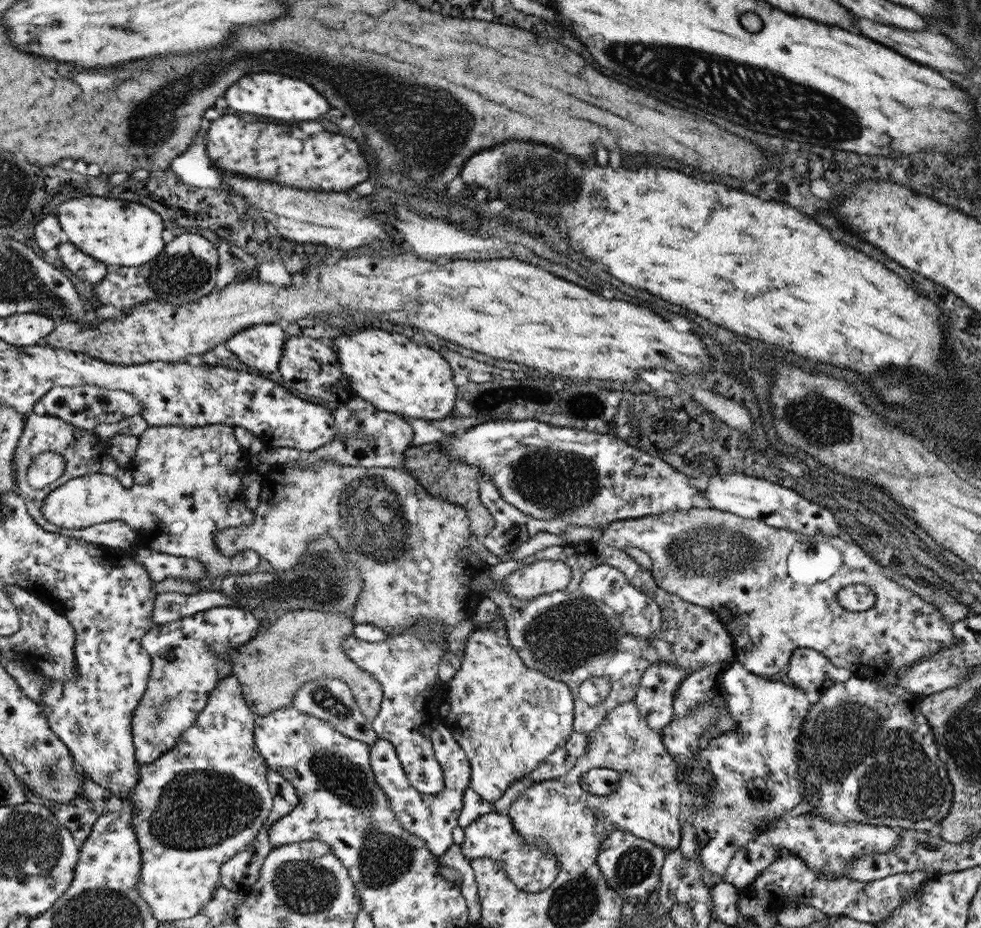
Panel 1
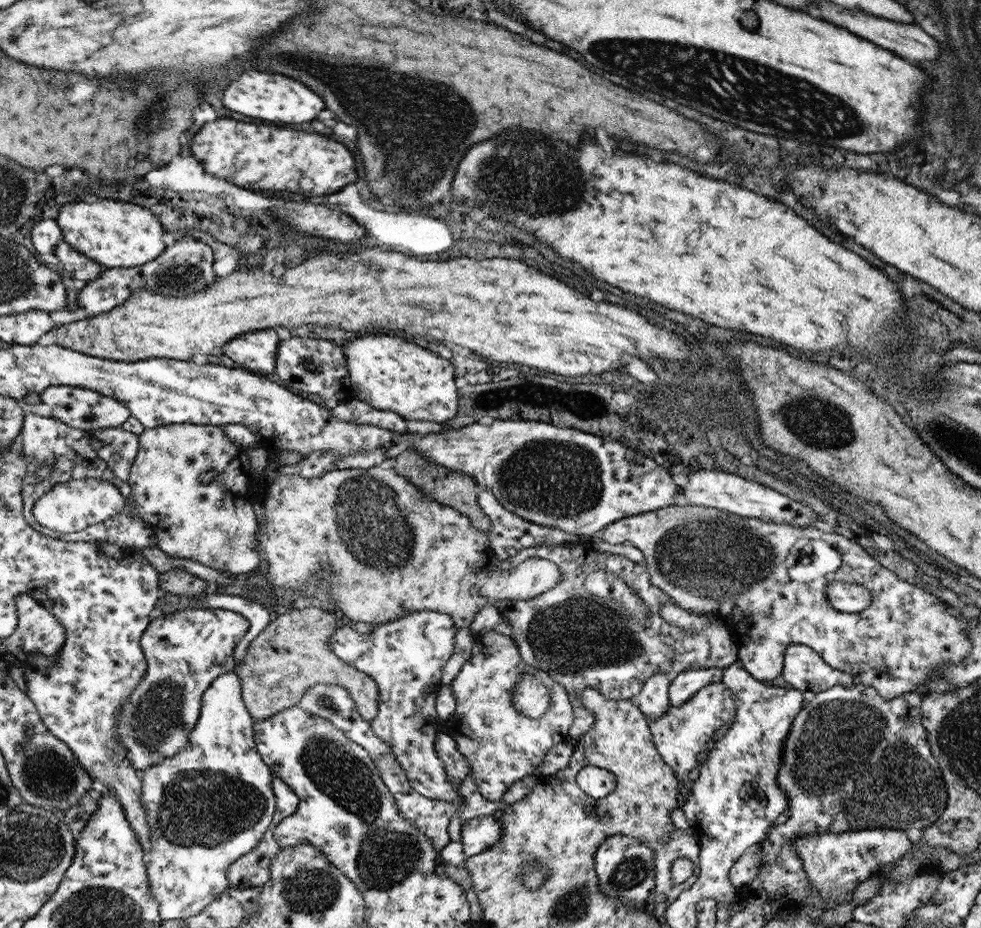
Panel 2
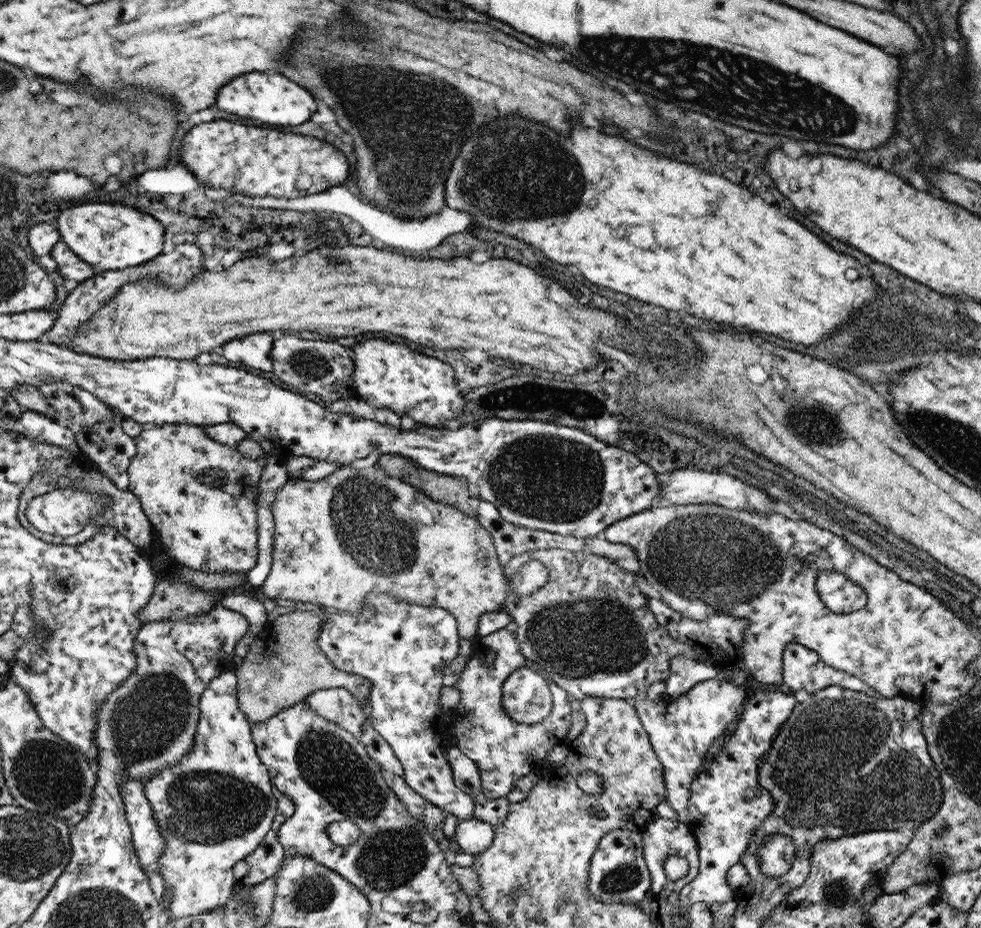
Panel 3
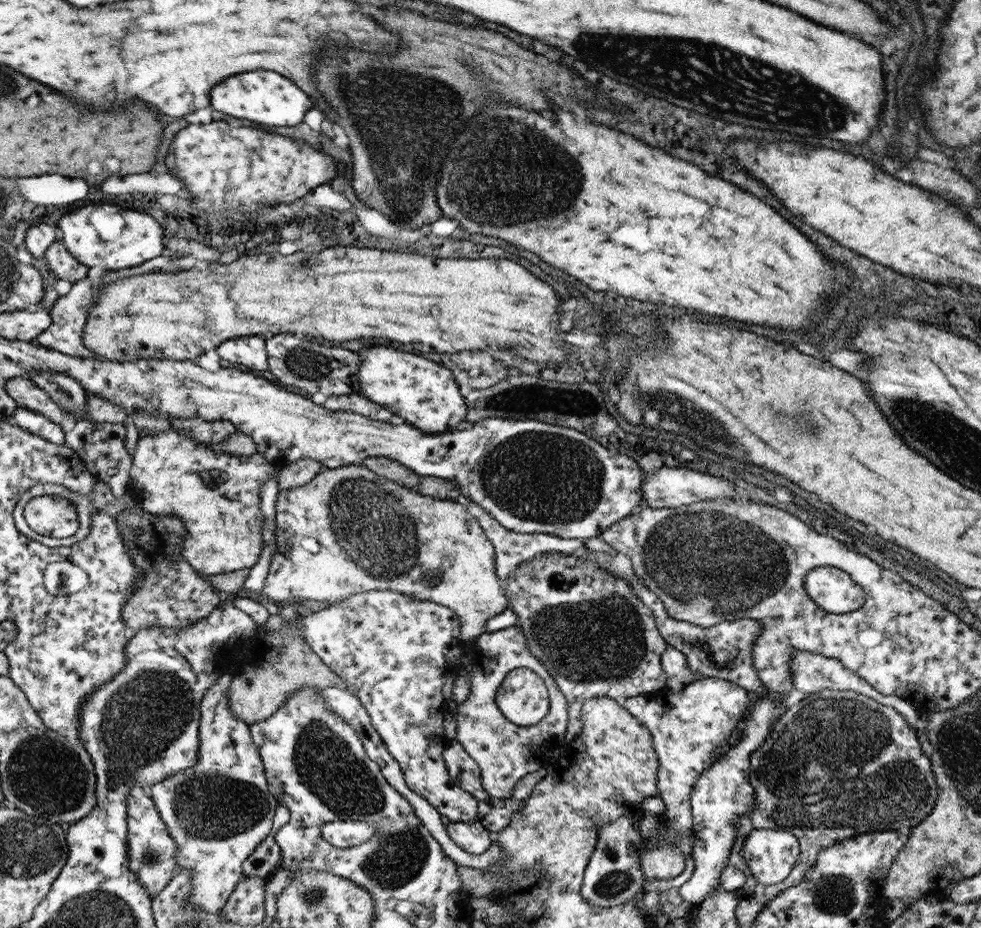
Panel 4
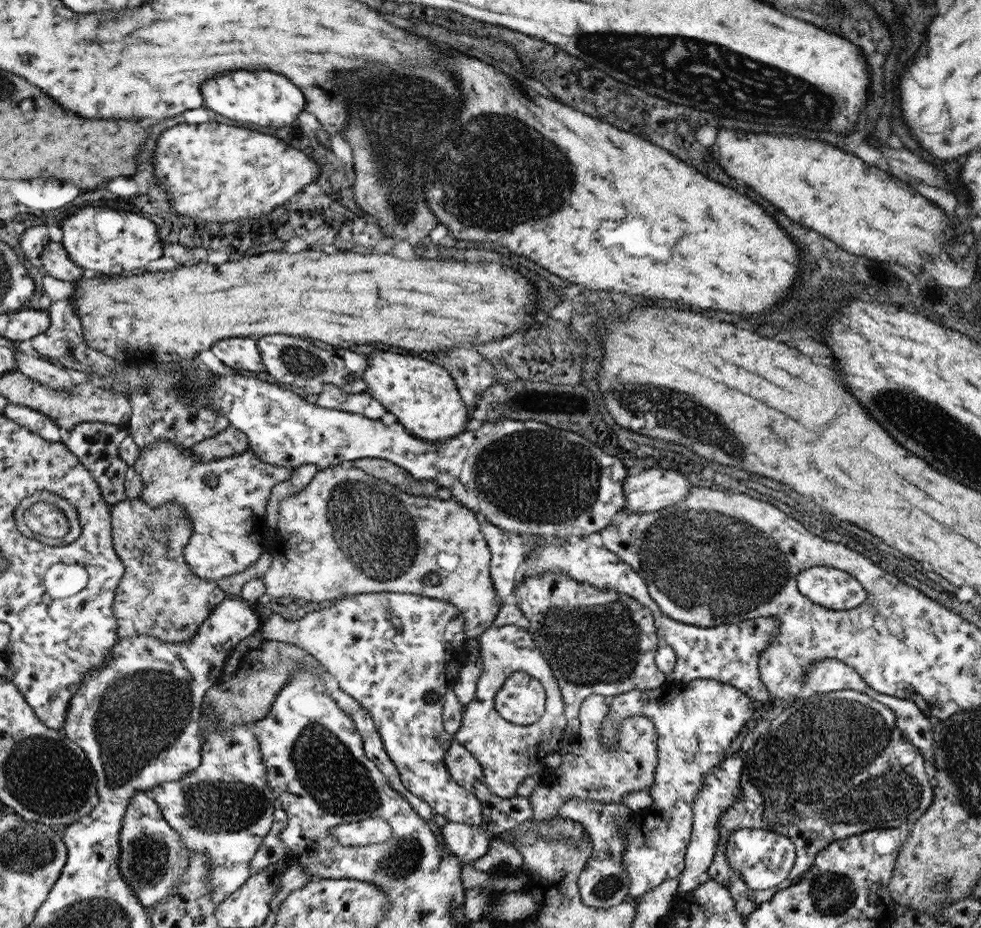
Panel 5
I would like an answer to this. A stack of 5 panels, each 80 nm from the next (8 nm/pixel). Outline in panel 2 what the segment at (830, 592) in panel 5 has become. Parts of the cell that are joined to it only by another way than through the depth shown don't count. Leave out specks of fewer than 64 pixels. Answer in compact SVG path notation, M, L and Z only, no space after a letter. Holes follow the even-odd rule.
M838 580L827 581L824 593L831 608L837 612L861 612L872 599L864 586Z

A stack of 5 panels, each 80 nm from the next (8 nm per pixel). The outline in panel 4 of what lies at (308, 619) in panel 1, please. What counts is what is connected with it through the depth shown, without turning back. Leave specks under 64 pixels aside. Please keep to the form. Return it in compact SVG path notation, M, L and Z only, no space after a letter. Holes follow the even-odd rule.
M297 615L295 620L287 620L288 624L280 630L257 634L253 642L253 652L238 660L232 670L232 680L228 684L227 692L228 704L233 715L245 721L247 725L275 714L279 706L283 706L284 700L301 687L346 688L344 680L341 680L340 676L337 676L300 638L299 619L301 617Z

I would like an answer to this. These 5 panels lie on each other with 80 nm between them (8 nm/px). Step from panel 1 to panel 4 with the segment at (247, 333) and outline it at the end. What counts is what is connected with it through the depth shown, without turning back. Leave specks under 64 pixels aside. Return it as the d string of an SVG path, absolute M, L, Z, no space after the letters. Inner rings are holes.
M247 336L229 339L217 346L216 352L223 365L259 373L268 368L264 349L265 336Z

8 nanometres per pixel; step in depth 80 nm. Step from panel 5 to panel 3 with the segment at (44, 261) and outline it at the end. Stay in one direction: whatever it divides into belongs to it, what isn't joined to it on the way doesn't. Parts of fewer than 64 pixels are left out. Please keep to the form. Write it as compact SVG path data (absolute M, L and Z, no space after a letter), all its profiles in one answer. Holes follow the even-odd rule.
M56 242L51 248L50 255L63 279L79 283L94 276L93 267L77 258L67 249L64 242Z

